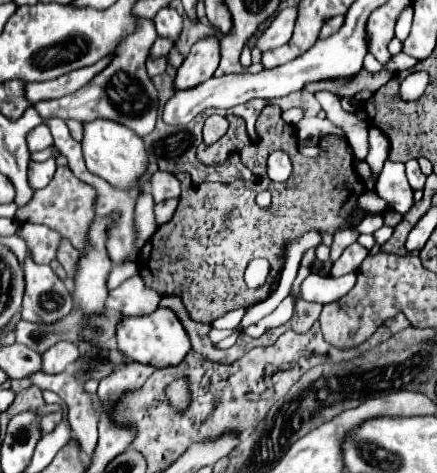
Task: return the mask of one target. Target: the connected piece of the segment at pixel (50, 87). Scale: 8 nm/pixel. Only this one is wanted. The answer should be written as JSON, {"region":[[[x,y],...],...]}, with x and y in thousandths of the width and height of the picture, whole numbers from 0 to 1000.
{"region":[[[233,123],[229,131],[220,131],[220,140],[197,140],[192,148],[169,148],[165,156],[151,156],[146,165],[128,165],[128,169],[110,169],[110,173],[59,173],[55,203],[69,220],[82,220],[96,211],[124,211],[124,207],[165,199],[183,182],[206,173],[211,156],[224,156],[238,144],[238,131],[247,131],[247,123]]]}

